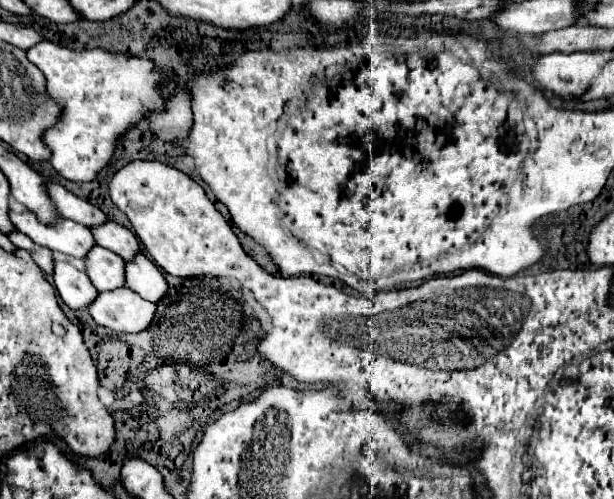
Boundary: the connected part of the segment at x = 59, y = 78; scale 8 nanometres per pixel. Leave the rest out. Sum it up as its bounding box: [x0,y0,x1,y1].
[27,42,179,182]

